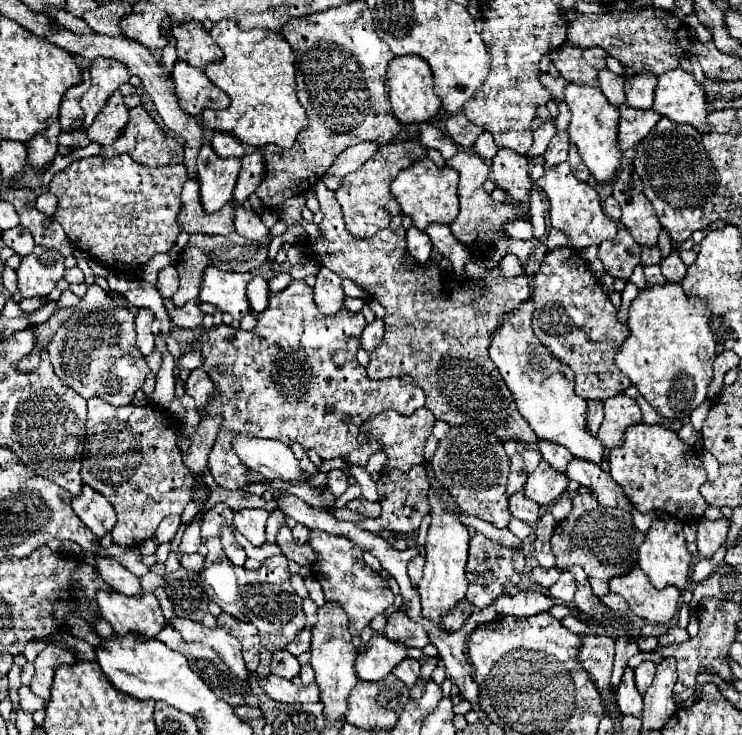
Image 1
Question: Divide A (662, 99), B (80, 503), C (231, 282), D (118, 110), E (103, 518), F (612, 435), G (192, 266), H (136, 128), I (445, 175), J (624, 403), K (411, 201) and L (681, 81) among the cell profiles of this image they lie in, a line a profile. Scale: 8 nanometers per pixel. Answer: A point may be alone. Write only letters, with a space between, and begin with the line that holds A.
A L
B E
C
D
F J
G
H
I K

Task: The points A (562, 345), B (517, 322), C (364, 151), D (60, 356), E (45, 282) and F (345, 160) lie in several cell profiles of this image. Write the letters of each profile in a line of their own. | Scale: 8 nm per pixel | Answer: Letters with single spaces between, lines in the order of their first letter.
A
B
C F
D
E

